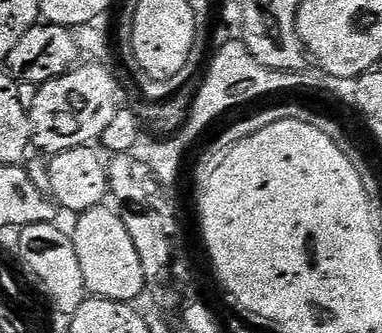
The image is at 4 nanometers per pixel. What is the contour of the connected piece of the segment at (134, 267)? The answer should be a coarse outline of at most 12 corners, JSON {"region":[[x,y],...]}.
{"region":[[78,213],[77,262],[92,297],[135,302],[148,287],[126,219]]}

